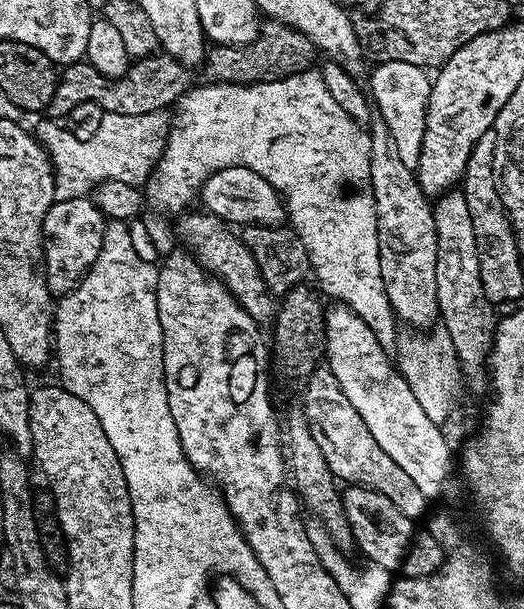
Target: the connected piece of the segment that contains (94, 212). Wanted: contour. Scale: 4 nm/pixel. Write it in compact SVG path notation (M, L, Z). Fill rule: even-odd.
M91 197L62 198L53 201L52 207L48 209L44 217L44 271L48 273L48 287L54 296L69 294L98 260L106 225L105 214L95 206Z

